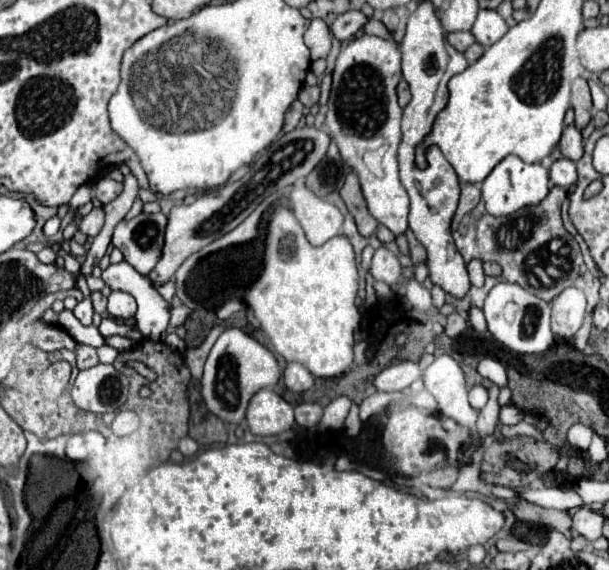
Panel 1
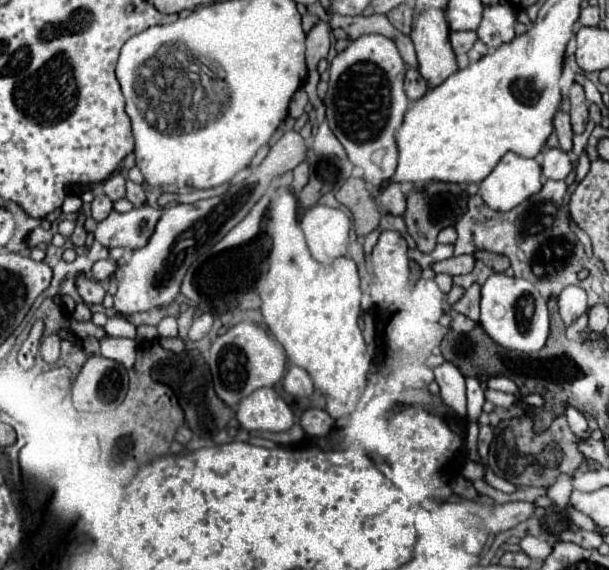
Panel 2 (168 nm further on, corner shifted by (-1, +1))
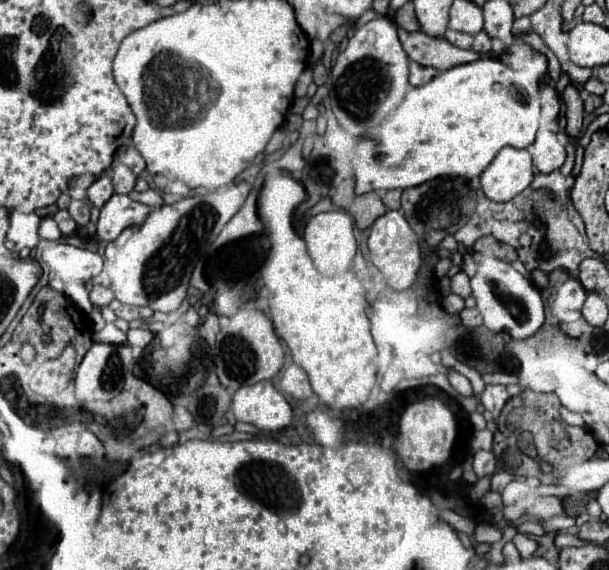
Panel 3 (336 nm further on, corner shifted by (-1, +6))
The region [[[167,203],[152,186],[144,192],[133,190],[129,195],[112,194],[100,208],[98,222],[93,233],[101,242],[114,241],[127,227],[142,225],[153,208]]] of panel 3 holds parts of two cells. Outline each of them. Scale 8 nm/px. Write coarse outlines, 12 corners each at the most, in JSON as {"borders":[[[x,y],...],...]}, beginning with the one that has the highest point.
{"borders":[[[152,186],[144,192],[133,190],[130,199],[158,208],[167,203]],[[112,194],[100,208],[93,233],[114,241],[142,225],[151,208]]]}

